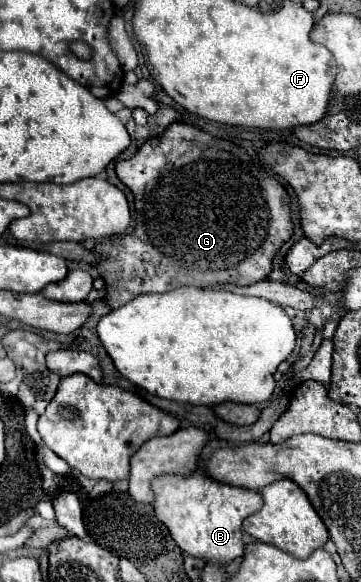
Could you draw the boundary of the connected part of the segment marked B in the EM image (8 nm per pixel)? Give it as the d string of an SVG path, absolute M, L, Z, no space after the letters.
M200 469L190 477L156 477L152 481L152 491L156 495L156 517L168 527L172 539L184 553L216 565L228 565L244 555L242 521L262 507L262 495L258 491L222 485L208 479Z

